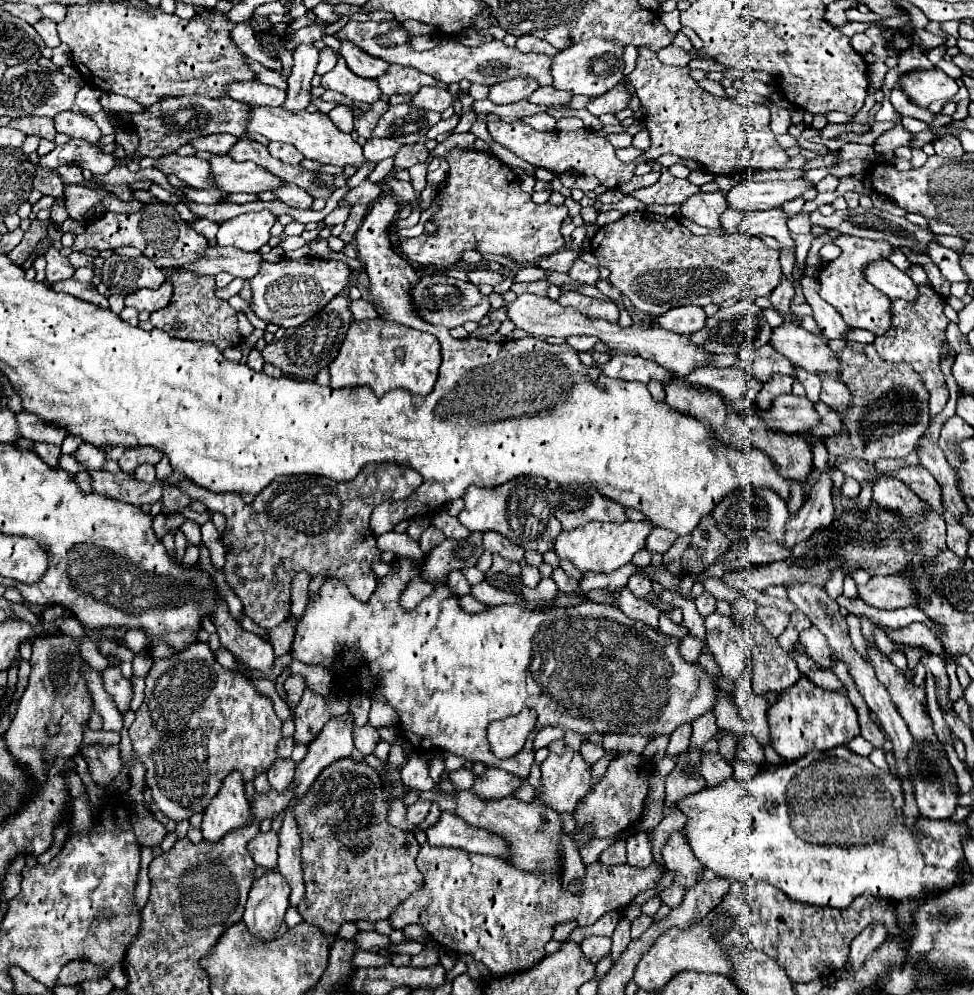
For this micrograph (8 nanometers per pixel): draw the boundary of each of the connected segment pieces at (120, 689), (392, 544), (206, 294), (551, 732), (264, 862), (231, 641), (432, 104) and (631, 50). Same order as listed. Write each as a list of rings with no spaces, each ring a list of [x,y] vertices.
[[[111,666],[103,672],[103,686],[107,690],[107,694],[113,698],[117,710],[121,714],[125,714],[129,710],[131,698],[133,698],[133,690],[131,690],[131,682],[123,678],[119,666]]]
[[[394,530],[377,537],[377,547],[382,552],[391,551],[395,556],[409,556],[417,562],[421,562],[425,558],[415,540],[411,540],[406,533],[398,533]]]
[[[167,272],[167,280],[171,280],[173,286],[177,286],[177,290],[169,306],[157,312],[151,312],[151,322],[155,328],[161,328],[167,334],[181,338],[181,340],[211,342],[219,350],[241,344],[243,336],[239,334],[239,328],[237,328],[237,312],[229,306],[227,300],[221,300],[215,296],[215,278],[195,276],[189,272],[181,272],[181,274]]]
[[[545,726],[543,730],[537,732],[535,742],[533,742],[533,748],[535,748],[535,750],[539,750],[539,748],[547,748],[551,742],[561,740],[561,738],[563,738],[563,732],[561,732],[559,728],[555,728],[555,726]]]
[[[265,832],[265,834],[257,834],[247,844],[247,852],[251,854],[251,858],[257,866],[273,870],[273,868],[277,868],[277,846],[279,846],[277,834]]]
[[[217,604],[211,612],[211,620],[217,626],[221,646],[233,652],[239,660],[243,660],[251,670],[269,672],[275,660],[273,646],[269,640],[245,632],[239,622],[229,614],[227,604]]]
[[[425,86],[423,90],[419,90],[419,92],[413,96],[411,104],[421,106],[421,108],[425,108],[425,110],[443,112],[443,110],[447,110],[449,106],[453,106],[453,98],[455,98],[455,96],[453,96],[447,88],[429,88],[429,86]]]
[[[628,45],[624,49],[623,60],[625,63],[624,74],[628,76],[636,67],[638,49],[635,46]]]

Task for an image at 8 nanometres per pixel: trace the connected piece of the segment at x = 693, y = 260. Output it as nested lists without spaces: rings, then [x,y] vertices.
[[[633,212],[597,230],[591,252],[609,268],[609,282],[621,290],[631,304],[647,314],[661,316],[675,306],[707,306],[727,300],[755,300],[769,296],[781,282],[779,250],[767,248],[757,236],[719,234],[695,236],[675,218]]]

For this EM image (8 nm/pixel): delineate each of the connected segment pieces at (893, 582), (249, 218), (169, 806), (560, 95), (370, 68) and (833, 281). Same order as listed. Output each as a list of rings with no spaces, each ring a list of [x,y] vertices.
[[[873,576],[865,586],[857,588],[857,598],[879,610],[897,610],[915,606],[911,582],[905,576]]]
[[[269,210],[249,212],[225,220],[219,224],[217,244],[219,246],[235,246],[245,252],[259,252],[263,244],[269,242],[269,230],[275,224],[277,216]]]
[[[195,642],[193,646],[185,648],[183,652],[179,652],[177,656],[173,656],[173,658],[169,658],[169,660],[157,660],[157,662],[153,662],[153,666],[151,666],[147,678],[145,678],[145,684],[147,684],[147,686],[145,686],[145,700],[143,700],[139,712],[135,712],[135,722],[133,722],[131,728],[129,728],[129,736],[131,736],[131,742],[133,742],[133,754],[135,754],[135,756],[143,762],[143,766],[145,766],[145,784],[149,786],[149,790],[151,790],[151,794],[153,794],[153,800],[157,802],[159,810],[161,810],[165,816],[169,816],[171,820],[179,822],[179,820],[191,818],[195,812],[203,812],[203,810],[209,806],[211,798],[219,792],[219,788],[221,788],[225,776],[231,774],[233,770],[235,770],[235,772],[241,772],[245,782],[251,782],[251,780],[255,780],[255,776],[259,776],[261,772],[267,772],[269,766],[277,760],[277,744],[279,744],[279,740],[281,740],[281,720],[277,718],[271,700],[269,700],[267,696],[255,692],[253,684],[251,684],[243,674],[231,672],[231,670],[223,668],[221,664],[217,664],[217,660],[213,658],[213,652],[211,652],[209,644],[205,644],[205,642]]]
[[[541,86],[527,100],[531,104],[539,104],[539,106],[561,106],[561,104],[569,102],[569,98],[571,98],[571,94],[565,94],[565,90],[557,90],[553,86]]]
[[[341,42],[341,54],[347,60],[349,70],[361,78],[377,80],[389,68],[389,62],[379,60],[379,58],[371,58],[369,54],[361,54],[361,50],[351,46],[351,42]]]
[[[841,236],[835,240],[835,244],[843,252],[837,260],[825,264],[819,272],[821,298],[833,304],[835,310],[839,310],[839,314],[845,318],[849,328],[863,328],[863,330],[873,332],[875,336],[885,334],[885,330],[889,328],[889,318],[891,318],[891,300],[865,280],[863,268],[871,260],[887,258],[889,252],[893,252],[895,248],[885,246],[885,242],[871,242],[867,238],[853,238],[853,236]]]

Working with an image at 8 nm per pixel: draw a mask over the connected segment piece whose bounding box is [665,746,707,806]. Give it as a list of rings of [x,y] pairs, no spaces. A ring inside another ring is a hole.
[[[689,746],[683,754],[675,758],[675,768],[665,778],[665,804],[673,806],[677,798],[683,798],[685,794],[695,794],[697,790],[703,790],[707,784],[701,778],[699,772],[701,766],[701,750],[695,746]]]

